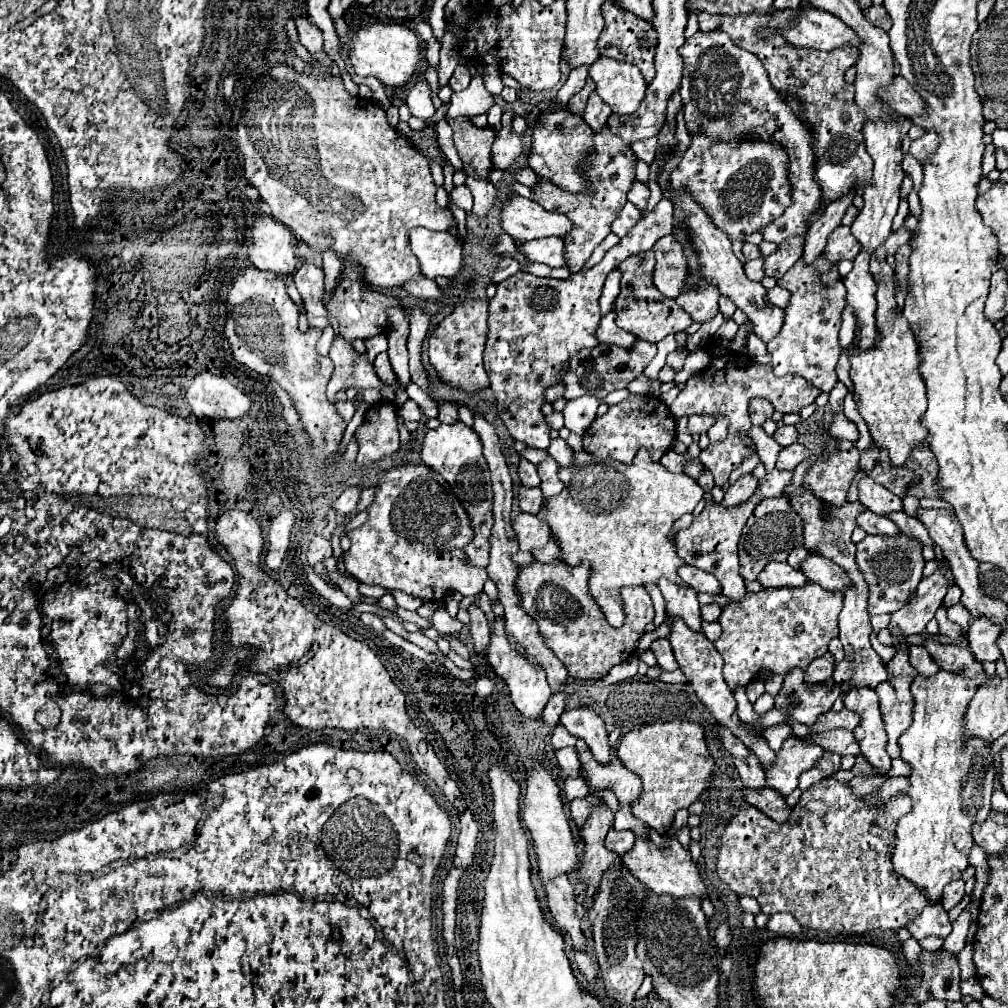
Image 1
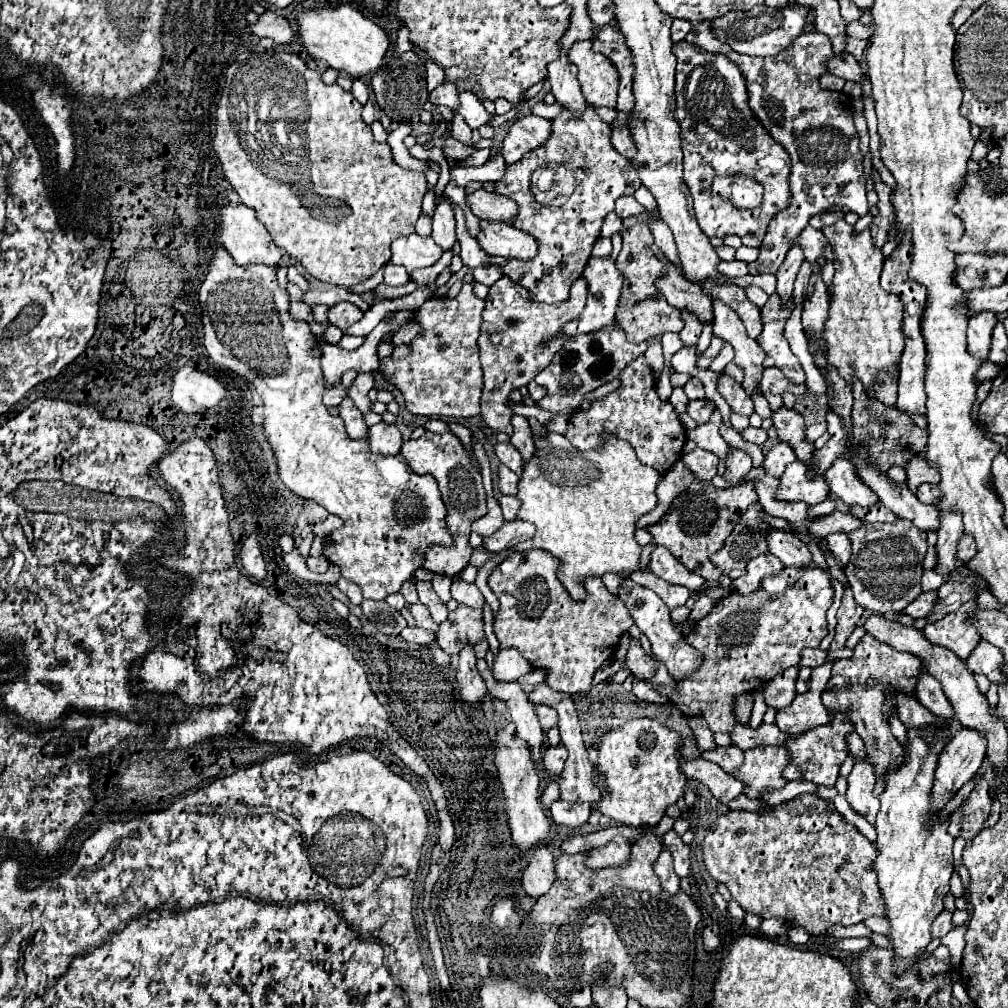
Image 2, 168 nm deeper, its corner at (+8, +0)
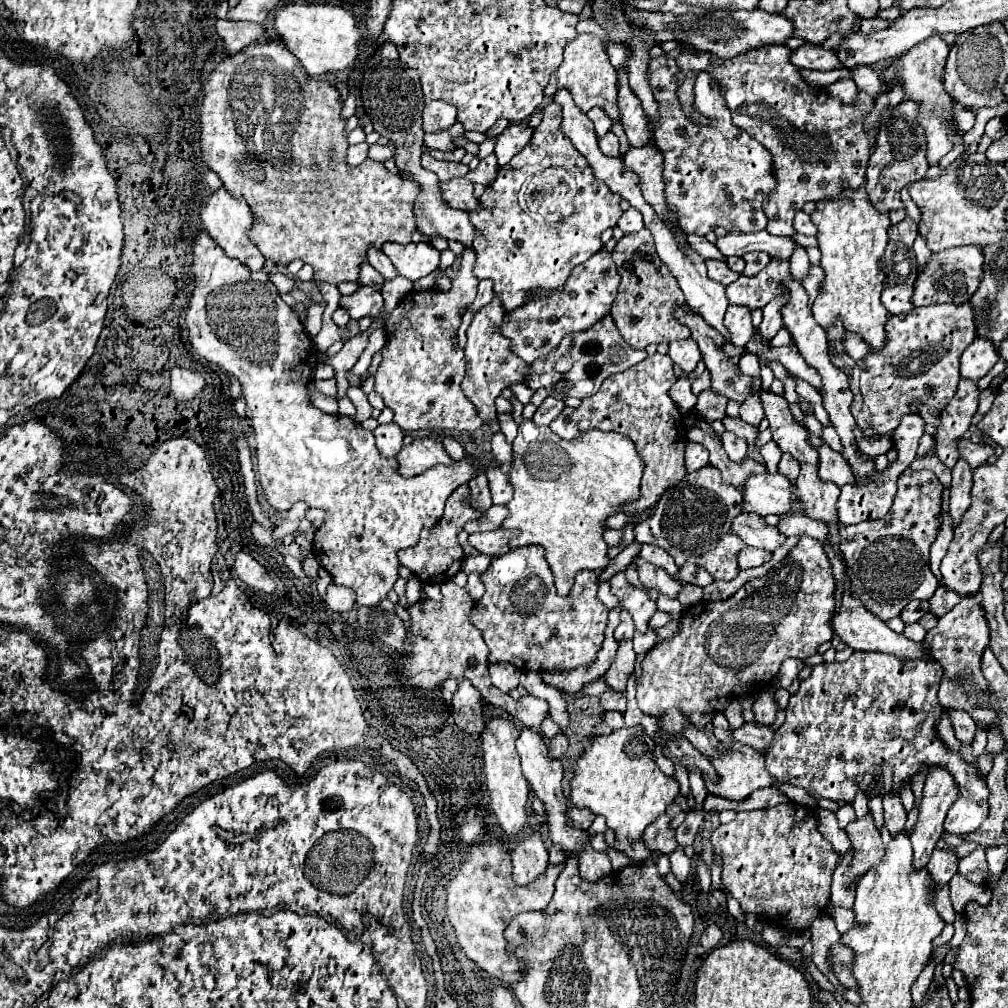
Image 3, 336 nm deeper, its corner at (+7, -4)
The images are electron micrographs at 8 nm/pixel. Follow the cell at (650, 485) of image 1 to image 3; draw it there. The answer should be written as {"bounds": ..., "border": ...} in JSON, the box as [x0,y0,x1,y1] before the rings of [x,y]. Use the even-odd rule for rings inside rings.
{"bounds":[503,420,641,596],"border":[[[523,420],[519,424],[519,434],[513,442],[513,452],[515,452],[515,458],[513,458],[513,466],[511,466],[511,472],[509,472],[509,480],[513,484],[513,498],[507,502],[507,508],[509,508],[509,516],[505,518],[503,522],[503,528],[517,528],[521,530],[519,538],[511,540],[511,548],[519,548],[519,546],[527,546],[527,544],[539,544],[545,548],[545,558],[547,558],[547,564],[553,572],[553,578],[555,578],[555,588],[557,588],[557,594],[561,596],[567,596],[571,592],[571,586],[575,582],[575,576],[577,572],[581,570],[603,570],[611,564],[611,558],[607,556],[607,542],[603,540],[603,534],[605,534],[605,520],[615,514],[617,510],[621,510],[625,504],[629,502],[635,502],[639,498],[639,484],[641,484],[641,458],[637,456],[637,450],[635,450],[635,444],[627,438],[627,436],[621,436],[617,432],[601,432],[597,428],[589,430],[587,434],[583,434],[583,438],[579,440],[573,440],[573,442],[567,442],[563,438],[559,438],[557,434],[553,434],[549,430],[549,426],[535,426],[533,420]]]}

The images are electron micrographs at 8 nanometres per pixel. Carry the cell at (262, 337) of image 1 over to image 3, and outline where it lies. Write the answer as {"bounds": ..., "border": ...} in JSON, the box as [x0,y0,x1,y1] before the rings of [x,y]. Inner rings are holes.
{"bounds":[185,232,499,606],"border":[[[199,232],[195,240],[193,274],[195,290],[185,316],[189,338],[199,356],[235,376],[243,386],[243,396],[247,400],[247,408],[251,410],[251,426],[257,444],[259,482],[269,498],[269,504],[277,510],[285,510],[285,506],[305,500],[311,508],[323,508],[327,516],[325,524],[315,532],[315,558],[329,574],[333,574],[335,584],[355,590],[359,606],[379,606],[399,578],[401,564],[397,562],[397,552],[401,548],[415,546],[419,542],[421,530],[433,528],[441,520],[445,500],[461,482],[469,482],[475,476],[475,466],[485,470],[487,466],[499,464],[495,464],[491,454],[485,458],[467,456],[453,466],[433,466],[419,476],[403,478],[397,474],[397,460],[379,456],[371,430],[365,430],[349,416],[331,416],[313,406],[311,398],[307,396],[307,386],[313,380],[311,374],[317,366],[317,348],[307,336],[299,318],[283,302],[279,290],[269,280],[269,274],[253,272],[245,264],[231,260],[207,232]]]}

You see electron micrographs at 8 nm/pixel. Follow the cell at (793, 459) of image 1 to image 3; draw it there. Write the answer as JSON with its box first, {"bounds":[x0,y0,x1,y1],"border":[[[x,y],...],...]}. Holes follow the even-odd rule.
{"bounds":[779,454,799,482],"border":[[[783,454],[781,462],[779,462],[779,474],[787,476],[791,482],[795,482],[797,474],[799,474],[799,462],[791,454]]]}

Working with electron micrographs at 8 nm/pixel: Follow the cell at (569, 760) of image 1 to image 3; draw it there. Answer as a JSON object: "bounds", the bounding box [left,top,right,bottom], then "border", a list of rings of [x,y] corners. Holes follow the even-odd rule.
{"bounds":[549,734,567,758],"border":[[[557,734],[551,742],[549,742],[549,754],[551,754],[551,758],[561,758],[565,752],[567,752],[567,736],[565,734]]]}

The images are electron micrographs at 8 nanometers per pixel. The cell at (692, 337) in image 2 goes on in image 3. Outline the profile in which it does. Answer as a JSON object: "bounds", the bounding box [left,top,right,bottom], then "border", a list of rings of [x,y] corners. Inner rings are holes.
{"bounds":[669,338,701,376],"border":[[[685,338],[685,340],[677,340],[669,344],[669,356],[675,364],[679,364],[685,372],[685,376],[689,372],[695,370],[697,362],[701,360],[701,352],[697,350],[697,342],[693,342],[693,338]]]}

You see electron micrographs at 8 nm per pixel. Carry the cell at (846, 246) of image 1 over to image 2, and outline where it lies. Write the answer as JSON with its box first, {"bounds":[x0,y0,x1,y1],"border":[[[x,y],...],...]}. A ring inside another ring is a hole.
{"bounds":[792,226,826,272],"border":[[[806,226],[806,228],[796,236],[796,240],[794,240],[792,244],[796,244],[796,246],[802,248],[804,258],[812,264],[812,270],[818,272],[820,266],[816,264],[816,258],[822,256],[824,242],[826,242],[826,238],[824,238],[824,234],[822,234],[820,230],[814,230],[812,226]]]}

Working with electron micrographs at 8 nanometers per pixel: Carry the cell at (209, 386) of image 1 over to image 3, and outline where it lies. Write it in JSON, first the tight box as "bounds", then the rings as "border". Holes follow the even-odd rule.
{"bounds":[171,368,207,404],"border":[[[173,368],[171,370],[171,392],[179,404],[193,400],[205,388],[207,388],[207,382],[199,372],[191,372],[185,368]]]}

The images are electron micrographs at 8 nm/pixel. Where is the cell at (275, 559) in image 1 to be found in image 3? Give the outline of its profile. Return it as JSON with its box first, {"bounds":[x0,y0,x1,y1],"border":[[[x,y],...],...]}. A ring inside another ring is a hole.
{"bounds":[235,552,275,592],"border":[[[239,552],[237,560],[235,560],[235,572],[237,576],[255,590],[263,590],[263,592],[273,592],[275,590],[275,582],[269,578],[267,570],[247,552]]]}

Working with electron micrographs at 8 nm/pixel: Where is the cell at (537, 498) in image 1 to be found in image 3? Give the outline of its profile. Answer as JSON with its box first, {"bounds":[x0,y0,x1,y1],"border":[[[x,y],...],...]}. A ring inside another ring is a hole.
{"bounds":[479,504,507,530],"border":[[[493,504],[487,512],[485,512],[485,516],[479,520],[481,522],[481,530],[495,530],[495,528],[501,528],[501,524],[503,524],[503,520],[507,518],[507,506],[497,506],[497,504]]]}

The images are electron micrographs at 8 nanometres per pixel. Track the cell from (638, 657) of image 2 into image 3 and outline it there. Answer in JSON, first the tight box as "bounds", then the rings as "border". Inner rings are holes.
{"bounds":[605,640,637,692],"border":[[[623,640],[623,642],[619,644],[615,662],[611,664],[611,668],[607,670],[607,676],[605,676],[605,682],[607,682],[613,690],[625,692],[627,680],[629,680],[629,676],[631,676],[633,670],[635,670],[635,658],[637,658],[637,654],[633,652],[631,640]]]}

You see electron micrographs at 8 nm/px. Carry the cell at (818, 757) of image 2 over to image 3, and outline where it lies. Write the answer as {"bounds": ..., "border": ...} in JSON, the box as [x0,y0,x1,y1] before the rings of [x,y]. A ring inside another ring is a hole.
{"bounds":[767,652,989,836],"border":[[[853,652],[853,656],[841,664],[817,664],[811,676],[801,682],[799,692],[793,694],[787,704],[785,724],[777,730],[777,738],[767,750],[767,772],[781,784],[799,786],[823,798],[851,804],[857,788],[861,788],[865,794],[899,792],[903,782],[909,780],[921,766],[943,766],[959,784],[959,798],[947,812],[945,832],[959,836],[975,832],[987,814],[989,788],[979,776],[975,764],[965,762],[959,752],[947,750],[937,740],[933,726],[943,712],[943,706],[937,702],[941,676],[941,664],[935,660],[901,660],[877,652]]]}

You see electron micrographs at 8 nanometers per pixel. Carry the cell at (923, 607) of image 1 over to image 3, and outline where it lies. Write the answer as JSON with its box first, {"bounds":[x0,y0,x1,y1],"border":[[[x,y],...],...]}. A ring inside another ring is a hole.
{"bounds":[949,460,971,528],"border":[[[959,460],[953,466],[953,482],[951,482],[951,498],[949,498],[949,516],[953,520],[953,528],[961,522],[965,510],[969,510],[971,502],[971,468],[965,460]]]}

